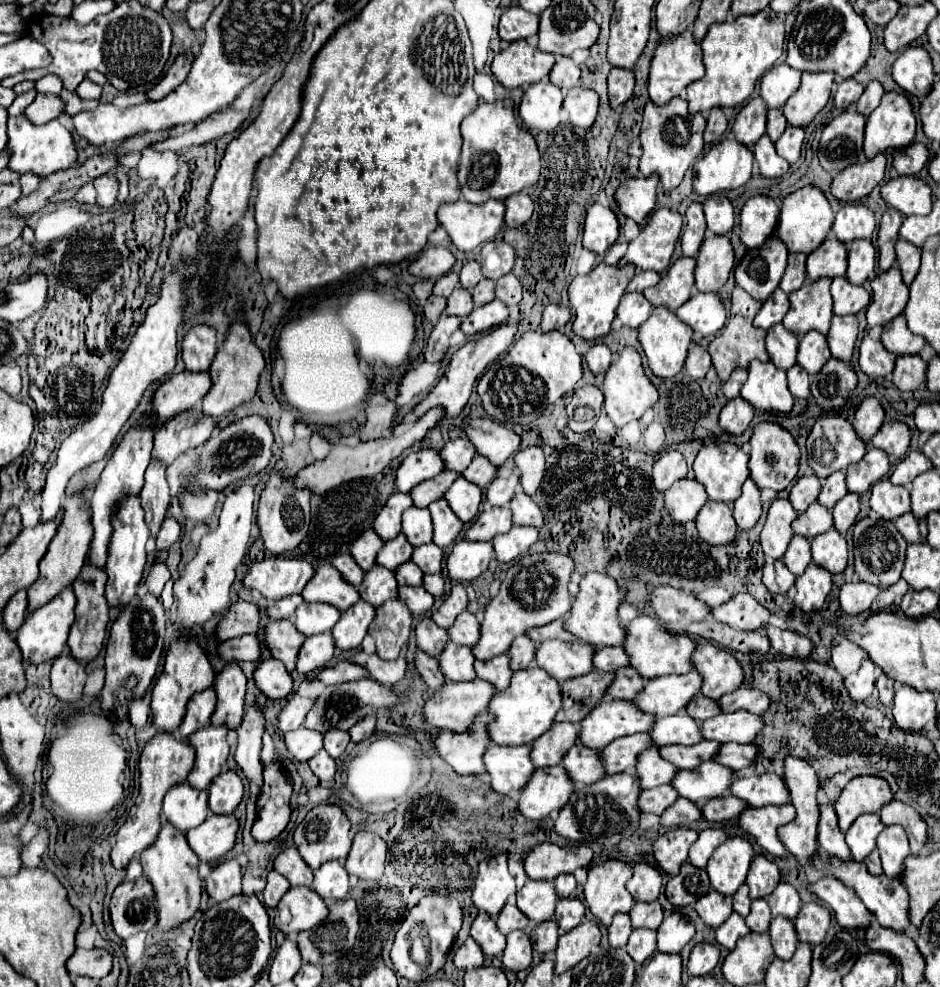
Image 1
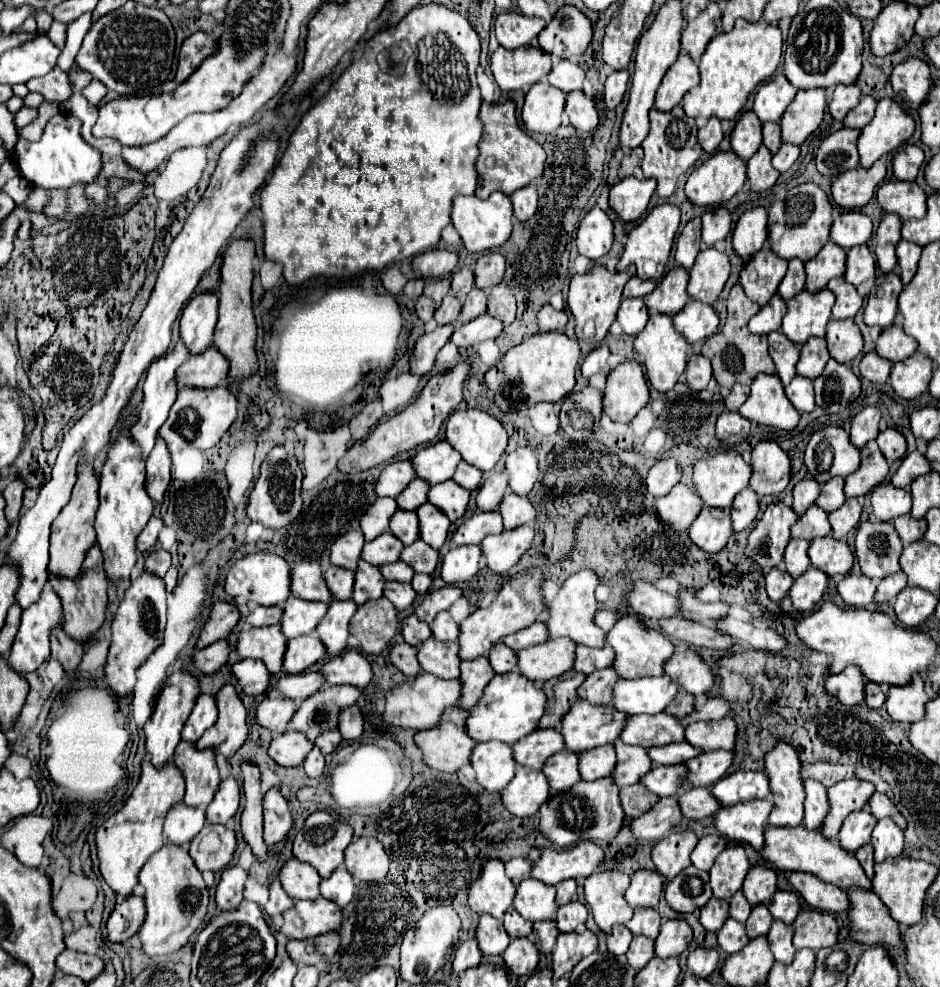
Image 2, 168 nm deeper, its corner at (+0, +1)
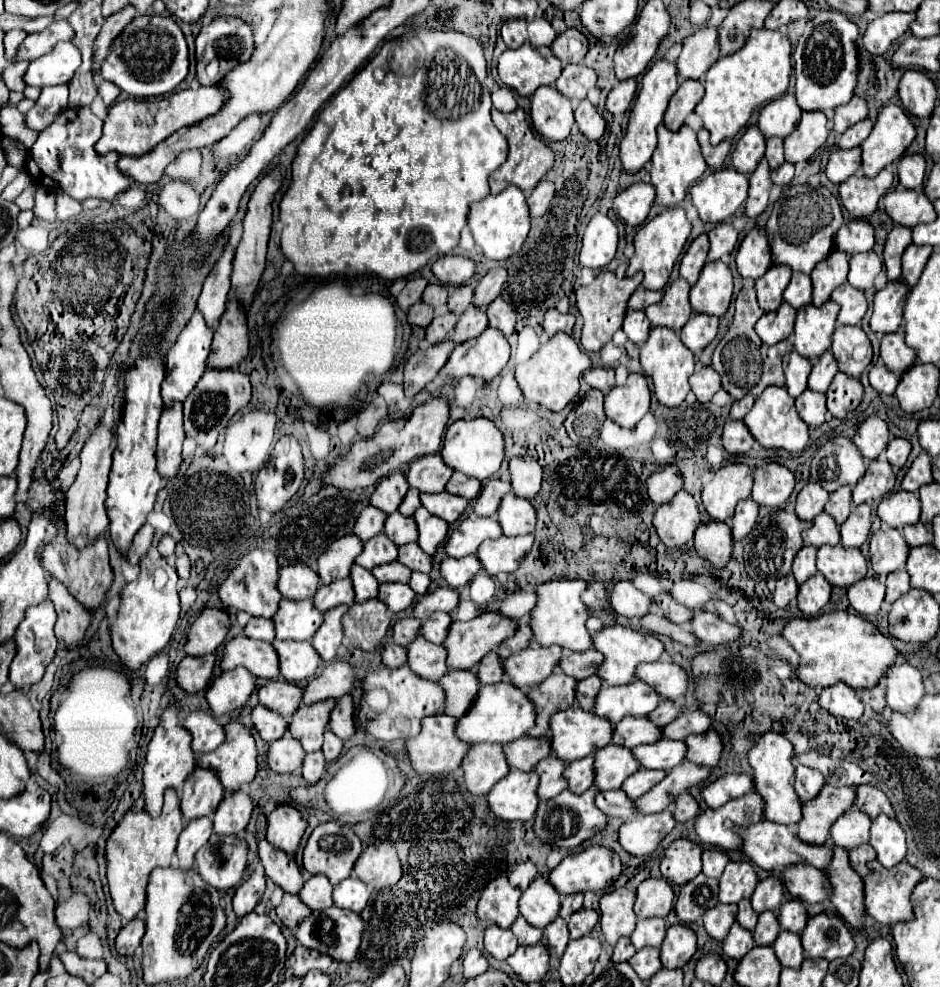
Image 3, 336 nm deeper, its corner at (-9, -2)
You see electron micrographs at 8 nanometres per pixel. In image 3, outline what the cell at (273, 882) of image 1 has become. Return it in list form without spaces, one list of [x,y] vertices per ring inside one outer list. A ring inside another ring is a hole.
[[[285,893],[283,895],[283,901],[277,905],[277,917],[281,919],[281,923],[287,927],[287,929],[291,929],[291,931],[295,931],[297,929],[297,925],[305,919],[305,917],[309,917],[309,907],[297,897],[297,895],[289,895],[289,893]]]

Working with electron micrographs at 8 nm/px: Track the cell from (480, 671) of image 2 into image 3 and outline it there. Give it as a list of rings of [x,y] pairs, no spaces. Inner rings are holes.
[[[451,669],[437,681],[445,689],[445,709],[443,713],[449,713],[451,717],[463,717],[469,711],[469,705],[477,697],[479,681],[477,675],[463,669]]]

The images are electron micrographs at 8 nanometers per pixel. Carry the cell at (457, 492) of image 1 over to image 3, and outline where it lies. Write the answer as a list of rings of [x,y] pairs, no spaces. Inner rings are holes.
[[[447,491],[435,493],[435,495],[421,493],[421,505],[431,515],[437,515],[437,517],[441,517],[443,521],[447,521],[451,525],[451,523],[455,523],[459,519],[459,515],[463,513],[463,509],[467,507],[467,499],[451,495]]]

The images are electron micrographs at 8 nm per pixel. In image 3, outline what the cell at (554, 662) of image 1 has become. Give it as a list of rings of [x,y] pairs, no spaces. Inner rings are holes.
[[[531,645],[529,649],[523,649],[521,653],[515,653],[513,657],[507,657],[503,661],[505,677],[517,687],[517,689],[529,689],[533,685],[539,685],[553,673],[553,667],[557,667],[561,659],[561,647],[539,647]]]

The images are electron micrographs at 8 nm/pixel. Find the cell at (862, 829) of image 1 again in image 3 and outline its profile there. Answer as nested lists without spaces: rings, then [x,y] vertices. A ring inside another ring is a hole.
[[[851,807],[835,821],[829,837],[835,845],[841,845],[843,849],[849,851],[869,841],[869,829],[871,829],[871,817]]]

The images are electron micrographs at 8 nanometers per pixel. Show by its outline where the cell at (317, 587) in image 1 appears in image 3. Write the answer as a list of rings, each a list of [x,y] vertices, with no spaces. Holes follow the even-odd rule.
[[[295,563],[279,569],[277,591],[285,599],[313,599],[317,585],[319,585],[319,577],[307,565]]]

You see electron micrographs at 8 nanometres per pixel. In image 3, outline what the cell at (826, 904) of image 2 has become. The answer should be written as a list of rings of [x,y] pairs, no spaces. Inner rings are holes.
[[[789,865],[783,869],[783,883],[793,897],[807,903],[819,903],[831,893],[827,875],[813,865]]]

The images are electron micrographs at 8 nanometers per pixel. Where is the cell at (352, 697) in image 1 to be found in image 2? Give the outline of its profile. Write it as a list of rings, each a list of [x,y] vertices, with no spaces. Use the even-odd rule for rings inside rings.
[[[330,686],[318,690],[306,698],[290,720],[290,730],[304,732],[310,740],[316,740],[322,732],[334,730],[344,706],[354,706],[362,696],[360,688],[354,686]]]

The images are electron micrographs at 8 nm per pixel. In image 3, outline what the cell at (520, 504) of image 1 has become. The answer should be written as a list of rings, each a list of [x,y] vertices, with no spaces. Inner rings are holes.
[[[507,493],[497,509],[503,535],[525,535],[535,531],[535,509],[527,499]]]

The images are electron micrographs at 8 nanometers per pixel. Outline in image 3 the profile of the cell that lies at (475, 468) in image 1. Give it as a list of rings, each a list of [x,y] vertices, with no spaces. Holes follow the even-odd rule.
[[[453,473],[453,477],[449,479],[445,491],[453,493],[453,495],[459,495],[459,497],[475,499],[477,493],[481,491],[481,481],[469,477],[469,475],[463,475],[463,473]]]

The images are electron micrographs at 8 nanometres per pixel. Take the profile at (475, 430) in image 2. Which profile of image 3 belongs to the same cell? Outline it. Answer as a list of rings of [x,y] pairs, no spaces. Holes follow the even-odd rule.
[[[489,419],[455,421],[453,425],[447,427],[439,455],[445,459],[445,465],[449,465],[453,471],[461,471],[461,473],[475,477],[479,481],[489,479],[493,473],[499,471],[503,455],[505,455],[503,433]]]

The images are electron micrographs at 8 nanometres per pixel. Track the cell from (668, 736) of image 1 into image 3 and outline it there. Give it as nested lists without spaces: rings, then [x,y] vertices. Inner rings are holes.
[[[625,717],[613,729],[613,743],[633,749],[643,743],[655,743],[661,739],[661,729],[653,725],[647,717]]]

